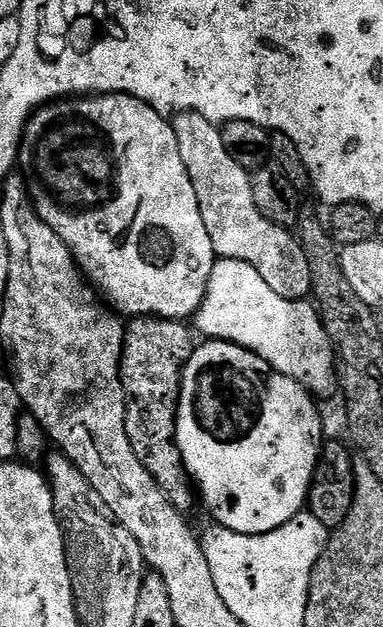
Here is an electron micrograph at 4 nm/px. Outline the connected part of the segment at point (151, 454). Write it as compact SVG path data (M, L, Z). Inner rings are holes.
M142 315L133 318L127 324L124 333L124 350L120 353L120 383L124 386L124 420L126 421L126 437L130 437L130 445L134 449L138 461L154 477L158 489L166 493L166 497L182 513L188 513L194 503L194 487L184 467L182 453L176 444L176 407L180 404L180 386L184 376L184 366L192 356L194 342L193 332L188 332L189 324L178 319L160 319L157 315Z

